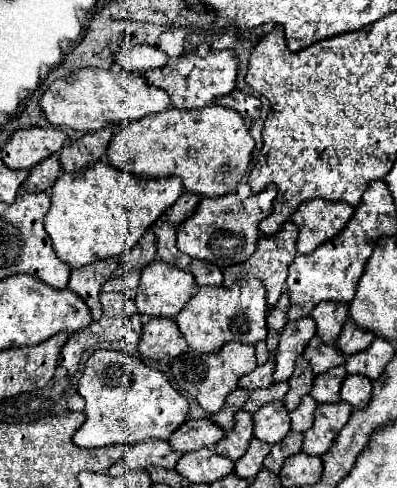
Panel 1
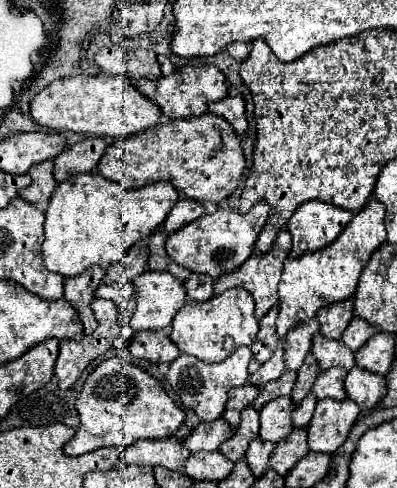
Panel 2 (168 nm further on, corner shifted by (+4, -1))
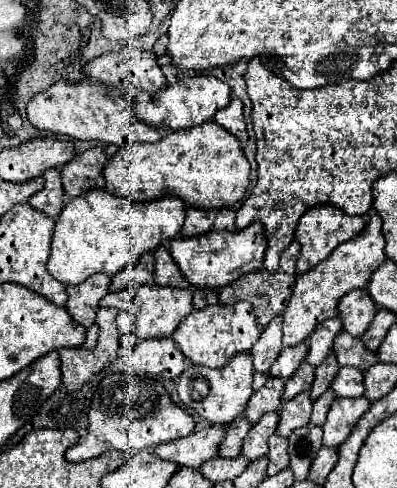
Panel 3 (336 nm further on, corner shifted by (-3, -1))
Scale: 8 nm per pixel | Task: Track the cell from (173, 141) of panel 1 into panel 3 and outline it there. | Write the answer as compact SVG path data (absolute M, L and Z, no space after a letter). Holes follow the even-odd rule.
M215 121L165 135L159 143L123 145L105 165L105 189L131 201L163 195L181 197L191 207L221 209L241 201L249 189L249 161L237 141Z

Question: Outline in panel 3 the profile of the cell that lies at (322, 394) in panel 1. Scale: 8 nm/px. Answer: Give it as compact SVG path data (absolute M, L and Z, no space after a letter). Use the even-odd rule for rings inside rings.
M341 367L331 383L337 397L361 397L363 395L363 373L355 367Z

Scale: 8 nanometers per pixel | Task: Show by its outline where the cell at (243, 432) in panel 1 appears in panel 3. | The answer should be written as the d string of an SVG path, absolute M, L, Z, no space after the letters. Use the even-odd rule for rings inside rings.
M271 411L271 413L265 413L255 425L251 425L251 429L243 441L243 447L241 447L241 455L245 455L249 461L255 461L255 459L267 455L267 451L269 451L267 439L275 433L277 421L279 421L279 415L275 411Z

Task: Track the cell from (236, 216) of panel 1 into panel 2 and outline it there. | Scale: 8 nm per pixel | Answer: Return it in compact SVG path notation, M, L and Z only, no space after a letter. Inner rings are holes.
M258 201L246 215L240 215L234 209L218 209L212 215L206 213L200 221L194 221L192 225L186 225L184 229L172 233L166 239L166 251L172 261L190 269L192 273L218 279L220 275L236 271L248 257L254 255L254 245L268 219L268 213L270 209L264 201Z

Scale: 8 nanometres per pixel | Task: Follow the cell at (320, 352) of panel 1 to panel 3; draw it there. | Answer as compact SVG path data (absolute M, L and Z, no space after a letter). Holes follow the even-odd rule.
M341 331L335 337L333 353L341 367L351 365L351 367L357 367L359 371L367 371L371 365L377 363L377 355L373 351L369 351L357 337L351 337L345 331Z

